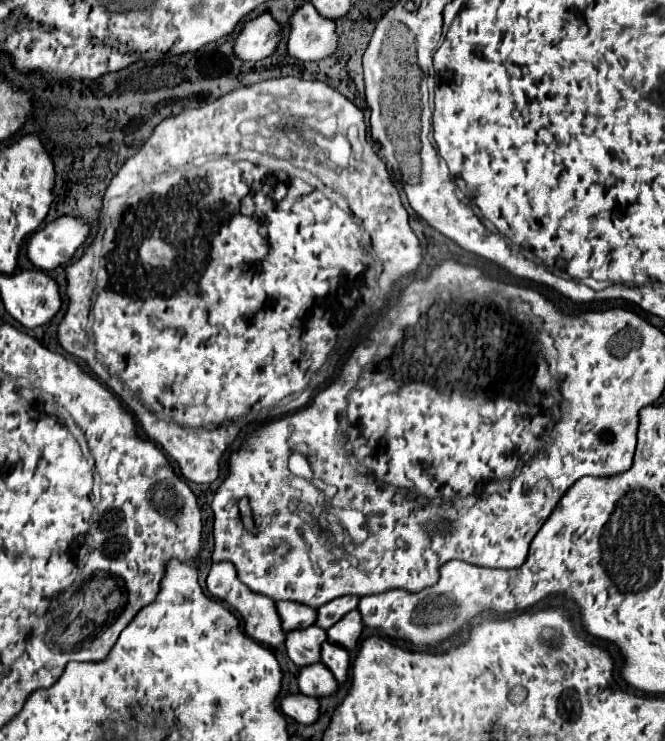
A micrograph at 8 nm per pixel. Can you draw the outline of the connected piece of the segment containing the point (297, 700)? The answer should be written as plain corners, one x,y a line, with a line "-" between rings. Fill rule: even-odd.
290,694
282,700
282,712
300,724
314,724
318,720
318,700
304,694

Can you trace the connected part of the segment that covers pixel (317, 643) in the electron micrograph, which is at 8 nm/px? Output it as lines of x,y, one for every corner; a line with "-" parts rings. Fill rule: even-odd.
310,626
310,630
288,632
286,650
288,650
288,656
298,666
310,666
310,664
320,662
320,650
326,640
328,640
326,630
318,626

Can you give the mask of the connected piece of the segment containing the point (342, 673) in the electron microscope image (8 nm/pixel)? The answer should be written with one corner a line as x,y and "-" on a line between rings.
332,642
324,644
322,650
322,662
332,670
332,674
336,676
336,680
340,684
344,684
348,680
350,674
350,652
342,646
336,646

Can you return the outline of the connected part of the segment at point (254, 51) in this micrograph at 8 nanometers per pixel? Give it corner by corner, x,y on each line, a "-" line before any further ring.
262,14
256,20
244,24
234,44
234,54
240,60
264,60
276,52
280,44
280,34
282,26
270,14

